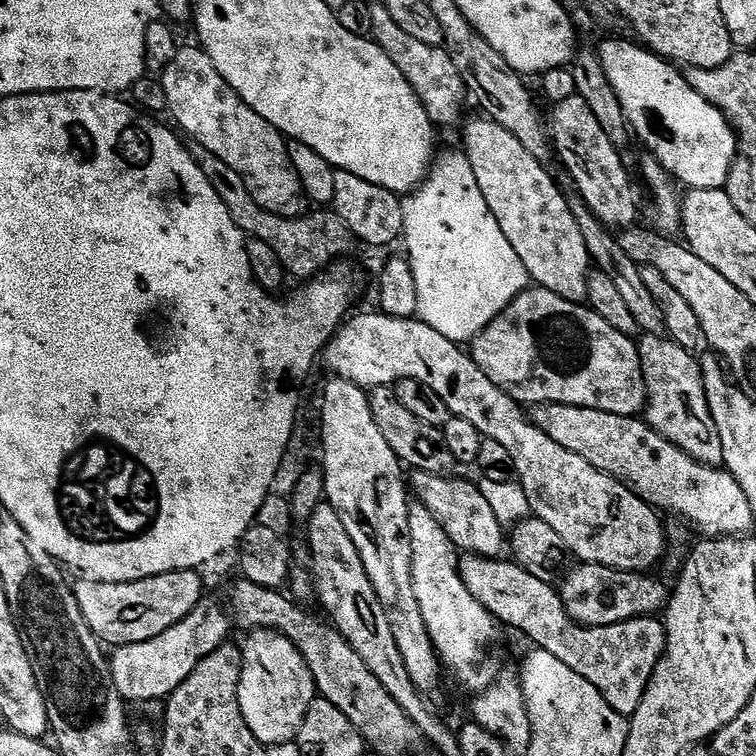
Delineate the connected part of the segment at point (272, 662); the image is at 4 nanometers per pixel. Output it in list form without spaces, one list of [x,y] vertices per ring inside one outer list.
[[[258,628],[245,636],[248,637],[244,644],[239,645],[242,674],[238,682],[238,706],[242,710],[242,718],[262,745],[295,741],[306,714],[318,700],[310,666],[306,666],[294,642],[290,642],[290,638],[281,632]]]

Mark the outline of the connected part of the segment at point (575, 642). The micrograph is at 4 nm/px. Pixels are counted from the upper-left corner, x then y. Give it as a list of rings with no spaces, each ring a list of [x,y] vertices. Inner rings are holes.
[[[563,604],[556,608],[556,653],[558,662],[566,662],[576,676],[586,678],[614,706],[619,716],[636,716],[638,706],[646,694],[648,684],[654,680],[656,667],[666,654],[668,634],[659,619],[640,616],[637,620],[627,620],[614,626],[594,626],[579,624]]]

